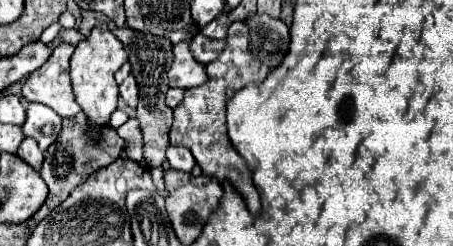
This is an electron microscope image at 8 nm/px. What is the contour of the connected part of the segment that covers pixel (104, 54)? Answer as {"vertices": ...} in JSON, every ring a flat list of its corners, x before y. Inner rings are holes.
{"vertices":[[97,25,87,39,83,39,71,57,71,83,75,99,87,117,87,135,93,141,101,139,101,129,107,127,111,113,117,109,119,87,115,81,115,71,127,61,127,53,121,41,107,29,107,25]]}

